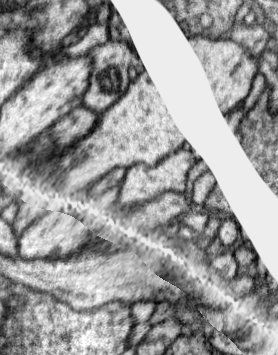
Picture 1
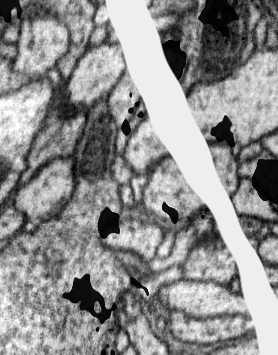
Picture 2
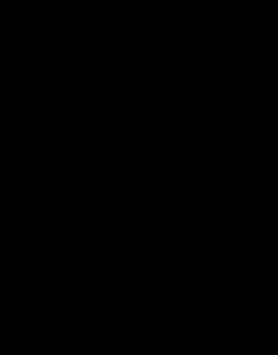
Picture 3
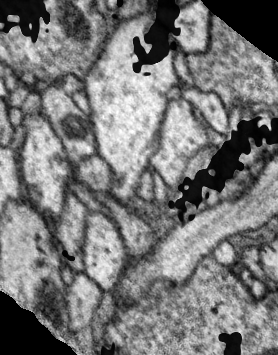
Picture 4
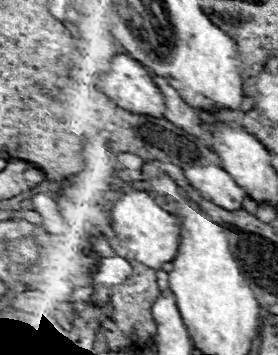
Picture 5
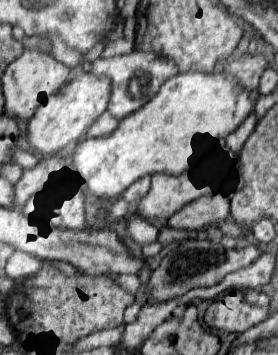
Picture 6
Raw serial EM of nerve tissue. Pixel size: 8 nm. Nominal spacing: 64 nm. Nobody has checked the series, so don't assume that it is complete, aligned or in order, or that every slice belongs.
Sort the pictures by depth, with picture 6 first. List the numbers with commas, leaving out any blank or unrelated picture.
6, 1, 4, 2, 5

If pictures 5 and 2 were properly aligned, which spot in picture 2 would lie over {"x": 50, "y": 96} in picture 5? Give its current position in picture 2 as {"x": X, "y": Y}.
{"x": 58, "y": 266}

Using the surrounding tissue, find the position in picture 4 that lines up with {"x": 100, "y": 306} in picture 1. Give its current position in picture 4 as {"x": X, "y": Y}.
{"x": 190, "y": 270}

